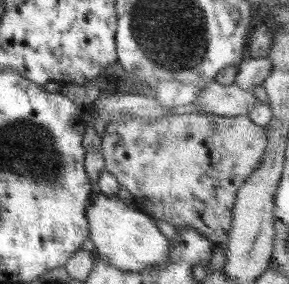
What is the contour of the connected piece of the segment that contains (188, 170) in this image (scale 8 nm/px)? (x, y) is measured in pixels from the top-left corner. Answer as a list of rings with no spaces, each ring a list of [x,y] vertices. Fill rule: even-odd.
[[[194,111],[190,115],[167,115],[144,120],[139,117],[111,119],[101,137],[105,169],[110,171],[121,186],[143,201],[143,211],[163,219],[176,229],[191,227],[205,235],[211,243],[224,246],[232,228],[232,211],[238,190],[251,172],[261,164],[267,148],[265,127],[255,125],[248,115],[221,117]]]

